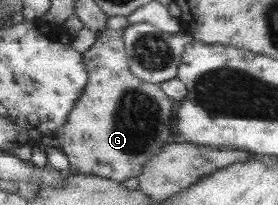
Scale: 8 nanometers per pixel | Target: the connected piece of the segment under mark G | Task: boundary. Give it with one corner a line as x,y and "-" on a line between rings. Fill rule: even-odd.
124,29
107,30
96,36
95,43
83,53
90,72
90,83
69,114
66,125
55,135
70,165
67,171
83,175
96,175
117,182
143,175
145,165
153,156
163,152
171,138
173,101
159,84
142,81
130,71
130,59
124,40

